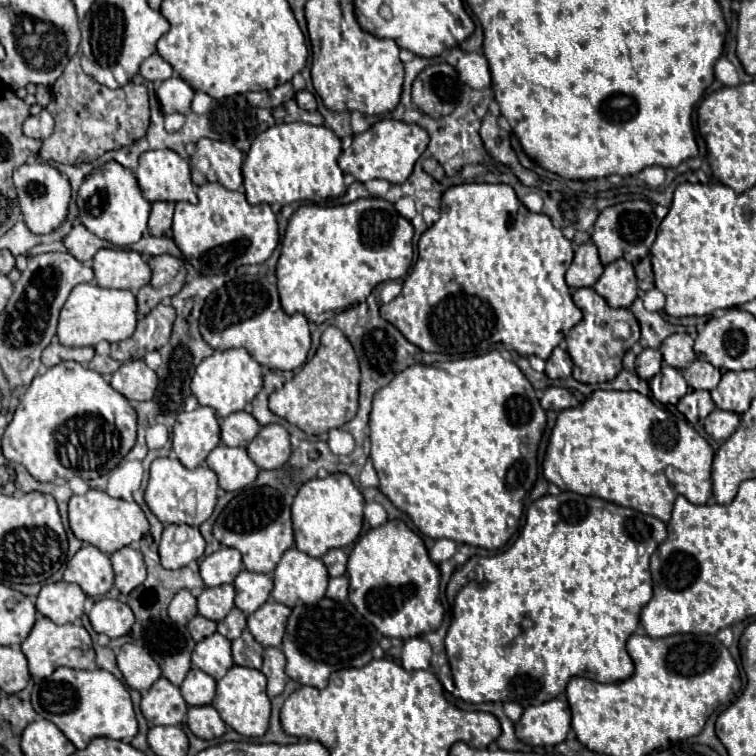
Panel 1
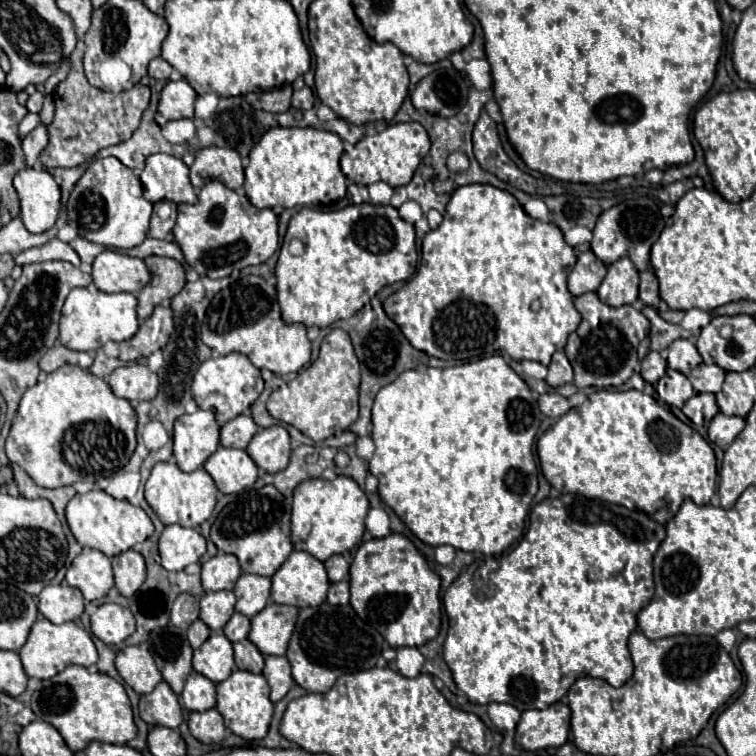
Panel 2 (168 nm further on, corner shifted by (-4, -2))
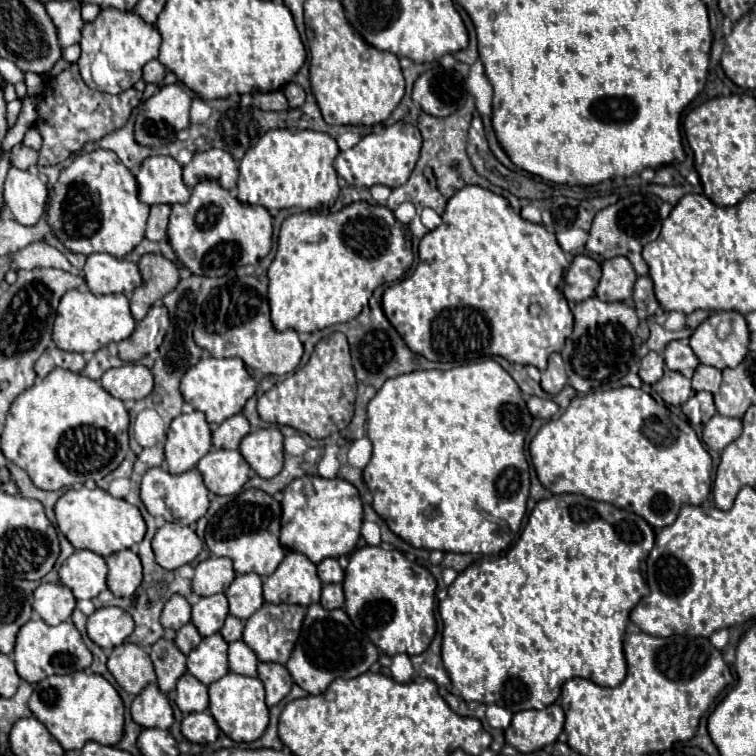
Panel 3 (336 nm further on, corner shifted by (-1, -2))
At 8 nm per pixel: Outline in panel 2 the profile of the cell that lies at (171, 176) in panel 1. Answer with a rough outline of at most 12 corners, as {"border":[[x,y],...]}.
{"border":[[151,154],[141,172],[149,202],[195,204],[181,158]]}

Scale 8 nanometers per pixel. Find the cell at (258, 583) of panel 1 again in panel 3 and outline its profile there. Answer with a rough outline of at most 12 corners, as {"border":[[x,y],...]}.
{"border":[[238,574],[226,598],[246,620],[262,604],[262,578]]}

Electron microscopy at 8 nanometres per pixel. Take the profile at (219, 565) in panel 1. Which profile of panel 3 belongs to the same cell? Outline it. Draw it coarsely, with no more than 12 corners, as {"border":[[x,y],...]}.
{"border":[[210,556],[196,566],[192,590],[226,592],[236,572],[230,558]]}

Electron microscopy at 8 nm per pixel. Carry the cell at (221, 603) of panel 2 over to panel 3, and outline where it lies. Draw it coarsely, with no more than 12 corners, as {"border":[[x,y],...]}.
{"border":[[224,594],[200,598],[192,624],[200,636],[212,636],[228,616]]}

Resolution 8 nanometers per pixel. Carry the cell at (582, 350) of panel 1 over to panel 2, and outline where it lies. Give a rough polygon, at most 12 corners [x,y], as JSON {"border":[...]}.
{"border":[[575,298],[565,354],[577,388],[617,388],[639,364],[649,320]]}

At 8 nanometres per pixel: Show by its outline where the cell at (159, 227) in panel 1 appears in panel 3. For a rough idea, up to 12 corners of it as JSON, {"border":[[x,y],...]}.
{"border":[[168,204],[150,208],[146,238],[166,240]]}

